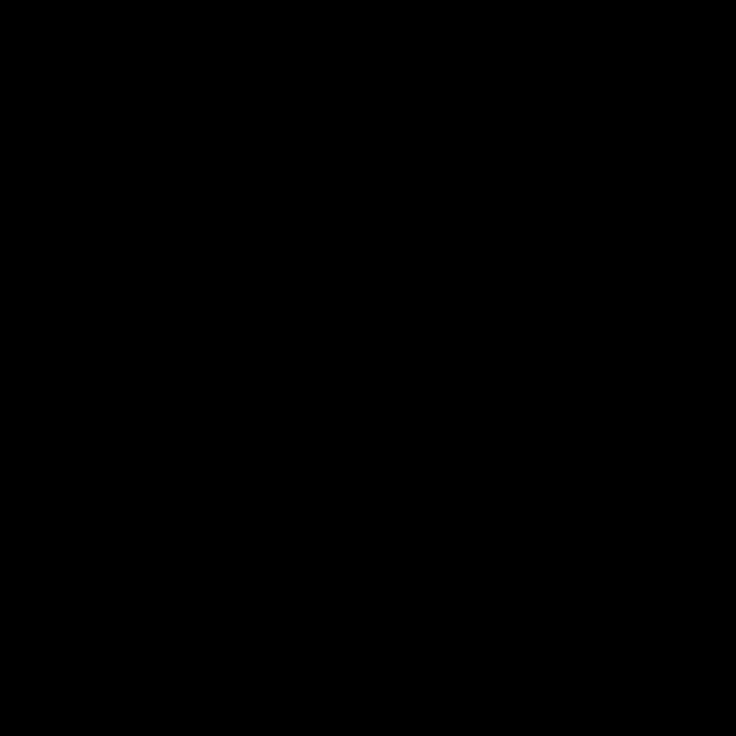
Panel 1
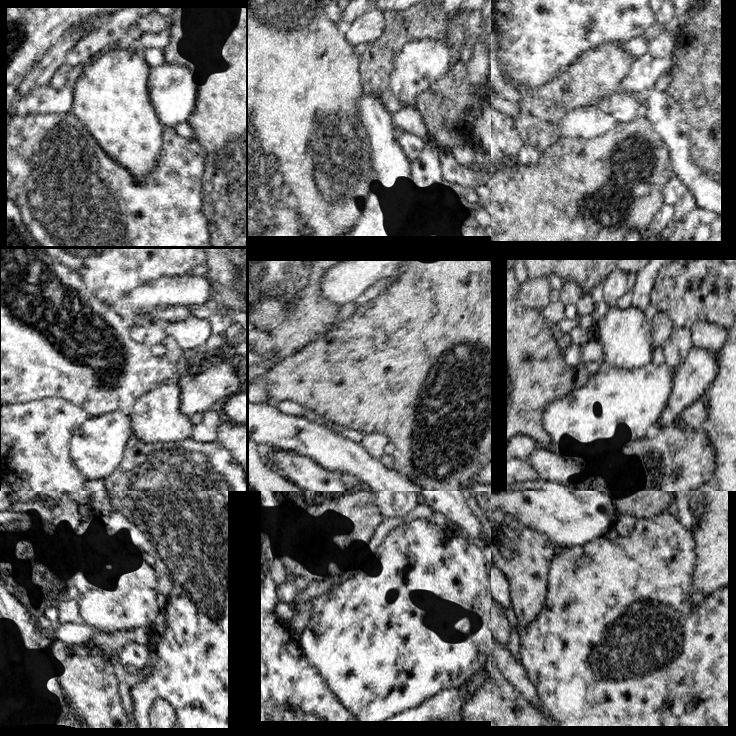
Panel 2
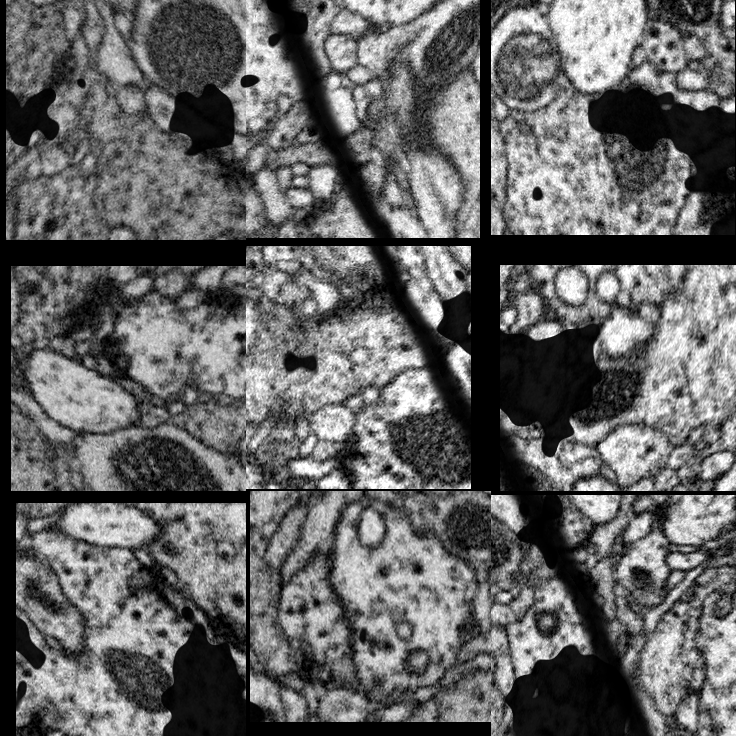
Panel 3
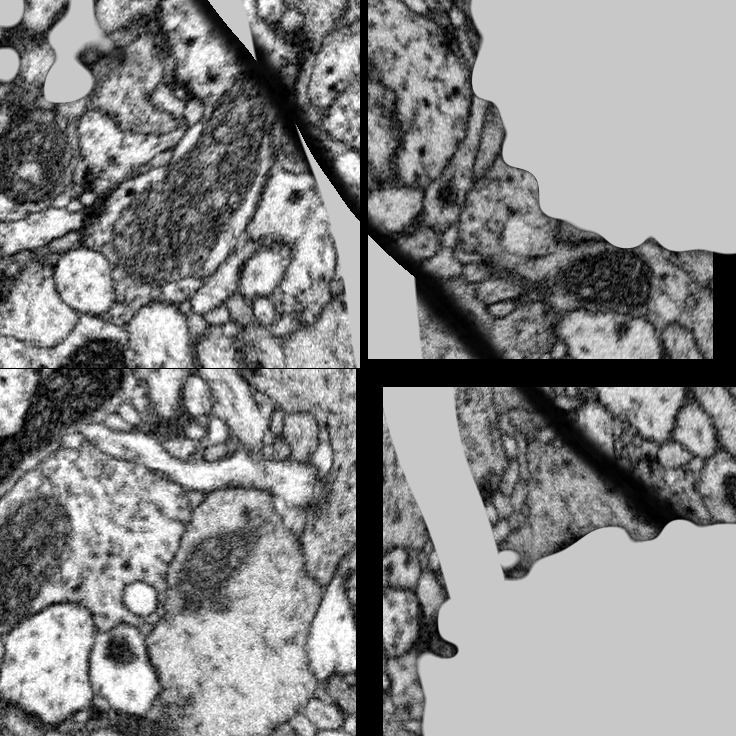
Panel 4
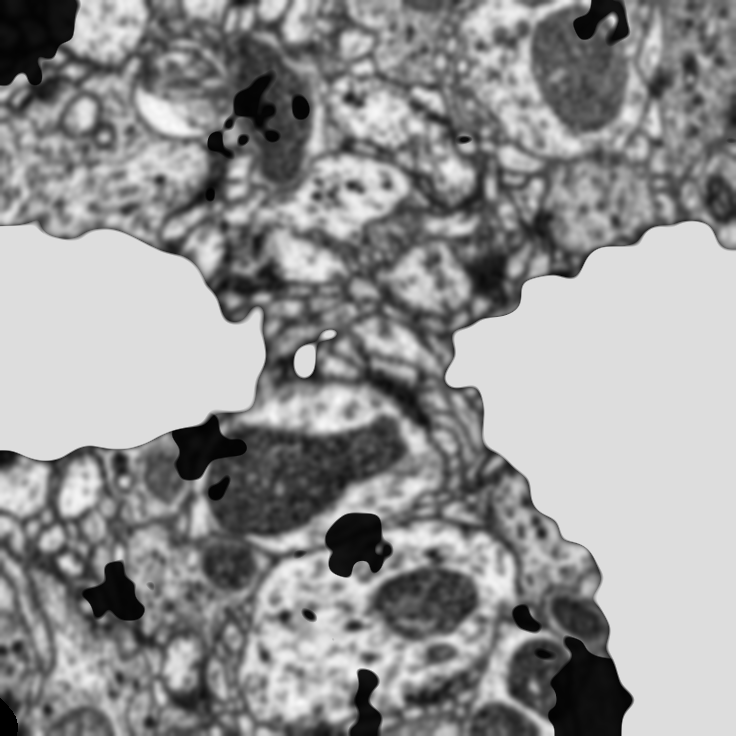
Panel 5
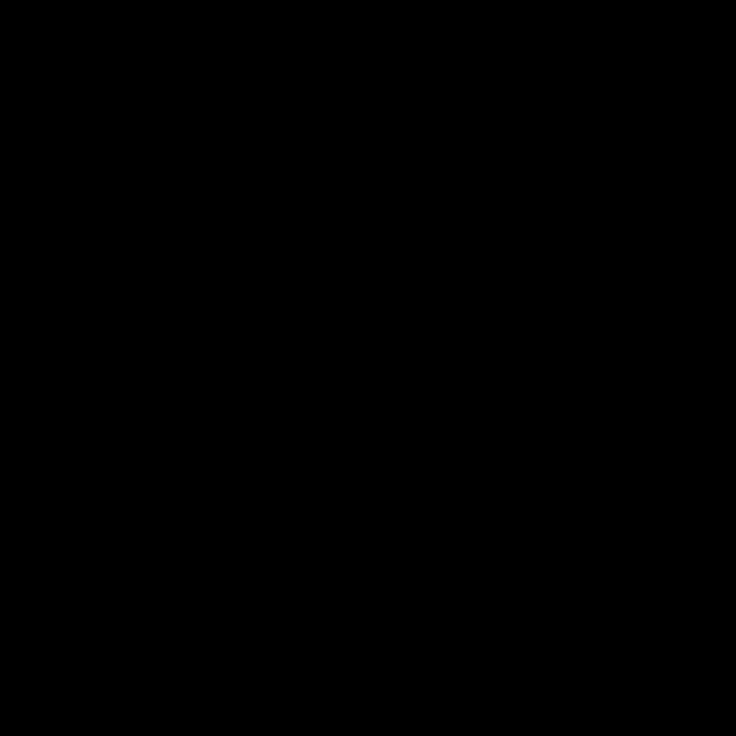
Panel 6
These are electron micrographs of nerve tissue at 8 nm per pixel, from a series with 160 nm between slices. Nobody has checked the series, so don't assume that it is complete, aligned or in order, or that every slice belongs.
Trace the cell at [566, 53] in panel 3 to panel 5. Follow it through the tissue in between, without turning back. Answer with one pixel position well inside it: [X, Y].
[95, 7]

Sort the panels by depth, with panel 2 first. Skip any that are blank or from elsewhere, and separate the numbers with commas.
2, 4, 3, 5

